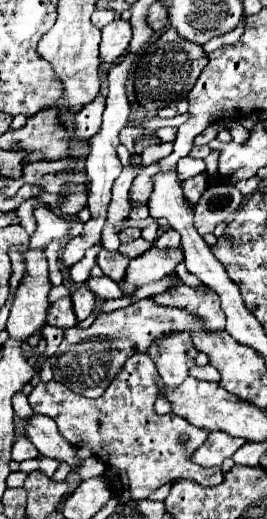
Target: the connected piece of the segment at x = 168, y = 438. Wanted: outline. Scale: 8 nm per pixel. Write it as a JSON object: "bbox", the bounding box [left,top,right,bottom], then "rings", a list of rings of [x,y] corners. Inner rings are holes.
{"bbox":[29,354,223,500],"rings":[[[133,354],[117,372],[105,394],[97,400],[83,398],[71,392],[67,386],[51,380],[41,382],[29,394],[29,404],[35,414],[53,418],[61,434],[77,448],[89,448],[111,470],[123,470],[129,476],[131,500],[147,498],[153,490],[179,478],[189,478],[201,486],[217,486],[223,482],[221,466],[203,468],[197,466],[191,456],[201,446],[209,430],[197,428],[185,422],[177,414],[157,416],[153,402],[157,398],[157,368],[149,362],[147,354]],[[179,436],[189,436],[187,444],[179,444]]]}

